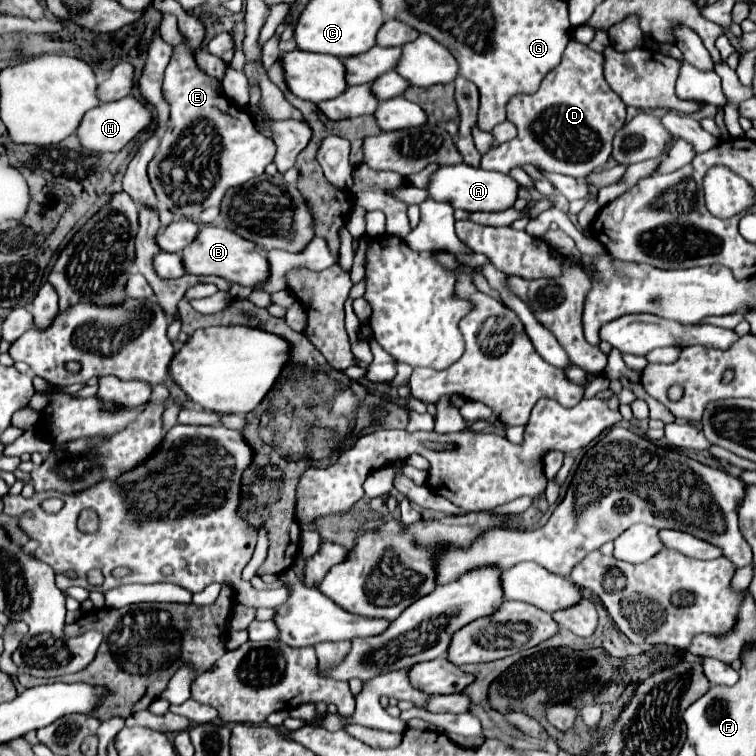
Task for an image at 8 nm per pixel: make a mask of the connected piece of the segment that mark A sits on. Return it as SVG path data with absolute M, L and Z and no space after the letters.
M468 164L440 166L440 170L432 174L428 184L430 198L448 202L452 208L460 208L466 212L504 212L514 206L518 198L518 190L520 190L520 184L510 174L472 168Z

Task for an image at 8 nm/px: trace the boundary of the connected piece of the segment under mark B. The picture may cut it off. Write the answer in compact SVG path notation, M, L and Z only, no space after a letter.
M202 226L200 236L196 238L196 244L190 248L184 248L184 266L188 274L216 274L228 282L236 282L246 288L260 288L268 282L270 276L270 264L268 258L258 246L236 232L228 228L218 228L218 226Z

